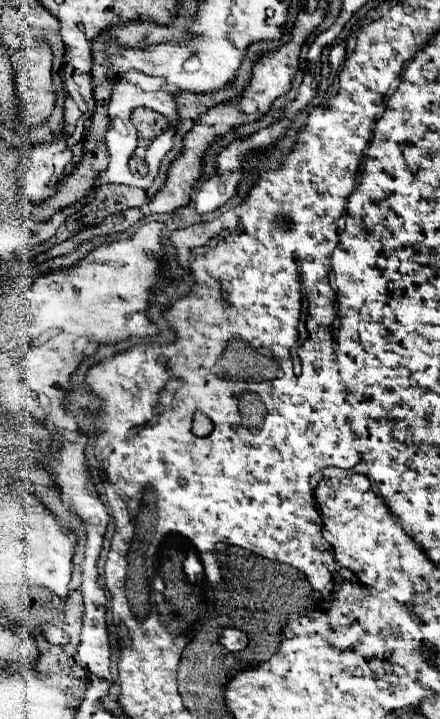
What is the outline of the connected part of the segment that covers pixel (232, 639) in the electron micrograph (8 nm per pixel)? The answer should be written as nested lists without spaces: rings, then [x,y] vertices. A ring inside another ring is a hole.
[[[224,626],[220,628],[220,644],[230,645],[230,652],[238,652],[242,648],[246,648],[250,644],[248,634],[242,628],[234,628],[234,626]]]

